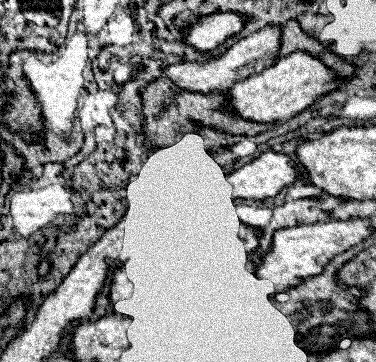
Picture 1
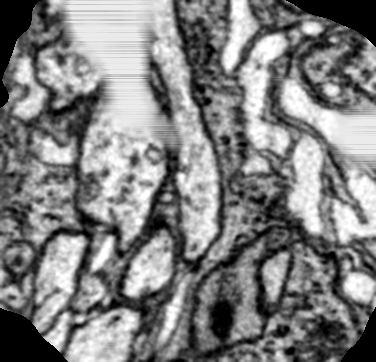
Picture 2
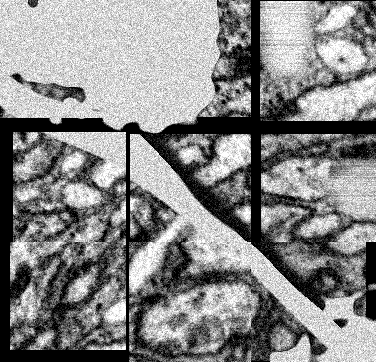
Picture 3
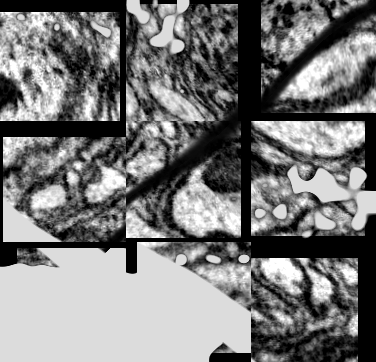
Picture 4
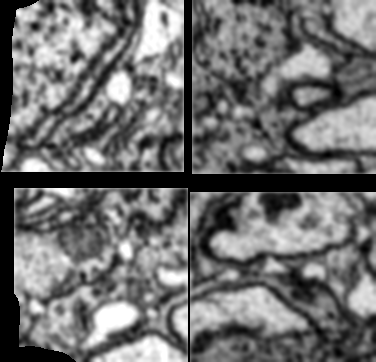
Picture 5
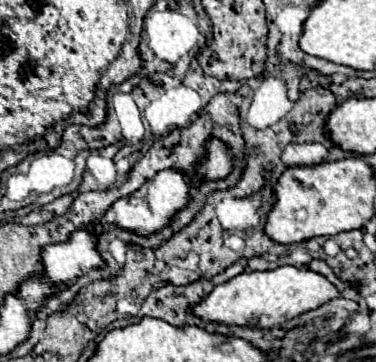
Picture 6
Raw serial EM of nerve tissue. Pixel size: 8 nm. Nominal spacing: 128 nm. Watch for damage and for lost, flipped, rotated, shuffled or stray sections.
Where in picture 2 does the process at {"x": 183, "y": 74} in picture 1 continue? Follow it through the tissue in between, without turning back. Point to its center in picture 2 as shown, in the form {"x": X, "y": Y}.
{"x": 272, "y": 275}

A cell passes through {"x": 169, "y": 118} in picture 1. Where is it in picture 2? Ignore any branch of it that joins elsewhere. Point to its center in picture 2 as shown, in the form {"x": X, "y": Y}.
{"x": 234, "y": 289}

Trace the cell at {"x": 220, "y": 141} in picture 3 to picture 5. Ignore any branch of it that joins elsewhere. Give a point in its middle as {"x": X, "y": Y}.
{"x": 305, "y": 96}

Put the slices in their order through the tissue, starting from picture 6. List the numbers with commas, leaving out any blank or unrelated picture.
6, 5, 4, 3, 2, 1

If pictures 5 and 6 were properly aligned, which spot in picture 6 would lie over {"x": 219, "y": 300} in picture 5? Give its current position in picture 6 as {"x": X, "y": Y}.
{"x": 217, "y": 299}

